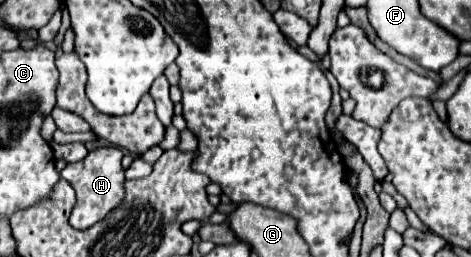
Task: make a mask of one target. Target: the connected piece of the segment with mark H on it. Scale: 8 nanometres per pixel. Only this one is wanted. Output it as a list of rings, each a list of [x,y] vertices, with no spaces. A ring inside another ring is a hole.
[[[97,148],[95,152],[89,152],[89,156],[81,162],[75,164],[67,164],[61,172],[61,178],[67,180],[77,196],[77,202],[71,210],[71,218],[69,224],[77,230],[85,230],[91,228],[93,224],[97,224],[99,220],[103,220],[113,208],[117,208],[117,204],[121,204],[121,200],[125,198],[125,174],[121,168],[121,158],[123,154],[117,148]]]

